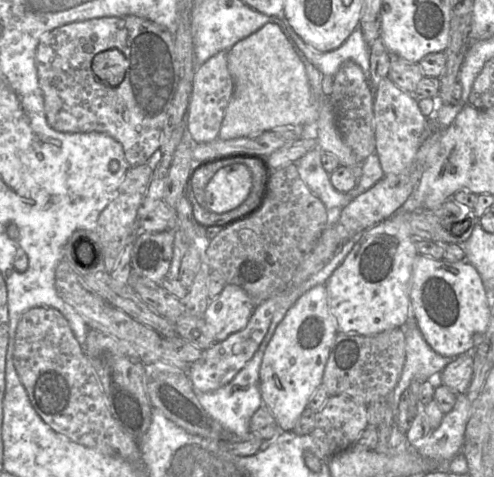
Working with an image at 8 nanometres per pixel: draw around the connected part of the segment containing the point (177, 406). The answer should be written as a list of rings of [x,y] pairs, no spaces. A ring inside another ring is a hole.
[[[148,364],[145,365],[145,371],[148,395],[152,408],[161,411],[177,426],[183,428],[190,434],[215,441],[224,450],[230,451],[238,456],[251,456],[259,451],[264,440],[252,432],[246,435],[237,435],[224,428],[204,410],[197,399],[195,389],[188,377],[187,371],[167,364]]]

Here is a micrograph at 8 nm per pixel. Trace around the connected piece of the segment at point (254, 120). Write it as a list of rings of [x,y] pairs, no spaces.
[[[276,18],[274,22],[266,23],[263,27],[261,27],[258,31],[254,32],[253,34],[249,35],[248,37],[242,39],[241,41],[237,42],[230,50],[227,52],[227,65],[230,75],[234,82],[234,91],[232,98],[229,102],[228,107],[226,108],[224,118],[221,124],[221,128],[219,131],[218,138],[221,140],[230,140],[239,137],[247,137],[250,135],[255,135],[263,131],[269,131],[276,127],[281,126],[303,126],[309,123],[316,123],[320,113],[320,101],[317,101],[311,91],[311,87],[308,81],[307,73],[305,66],[295,52],[294,47],[298,46],[292,40],[289,30],[287,29],[285,22],[282,18]]]

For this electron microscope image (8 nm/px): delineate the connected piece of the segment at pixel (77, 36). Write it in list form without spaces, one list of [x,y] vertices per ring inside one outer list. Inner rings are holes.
[[[134,15],[115,16],[115,17],[99,17],[90,20],[73,22],[56,28],[42,37],[36,50],[36,68],[40,81],[41,90],[45,100],[45,112],[49,125],[64,133],[86,133],[101,132],[108,134],[118,141],[124,150],[125,158],[130,167],[138,166],[148,162],[153,162],[158,154],[162,141],[162,131],[166,120],[168,109],[170,108],[174,95],[180,81],[180,65],[176,55],[175,36],[164,26],[161,26],[151,20],[141,18]],[[116,49],[124,54],[128,61],[128,69],[122,83],[116,87],[108,86],[101,83],[92,70],[92,61],[94,57],[101,52]]]

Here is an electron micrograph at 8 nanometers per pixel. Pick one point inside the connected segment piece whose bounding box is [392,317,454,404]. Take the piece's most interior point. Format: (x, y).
(422, 363)

